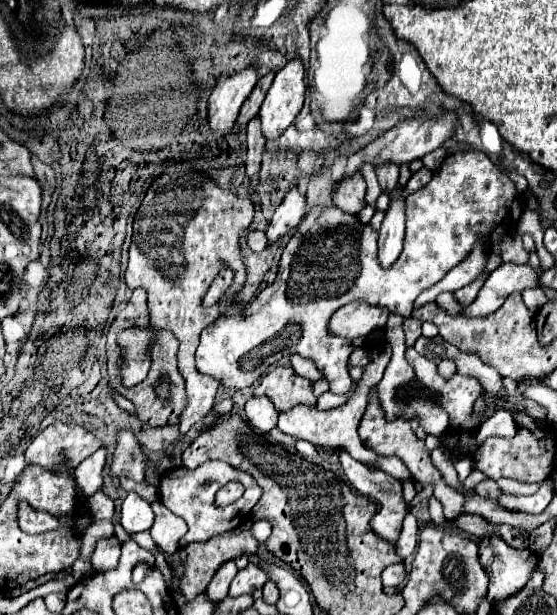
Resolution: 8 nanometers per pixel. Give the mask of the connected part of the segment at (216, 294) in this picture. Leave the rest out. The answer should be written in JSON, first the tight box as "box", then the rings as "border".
{"box":[203,267,225,307],"border":[[[221,267],[219,275],[213,279],[211,287],[207,289],[207,293],[205,293],[205,297],[203,297],[203,305],[205,305],[205,307],[217,305],[217,303],[223,299],[223,295],[225,295],[225,291],[223,291],[223,267]]]}

